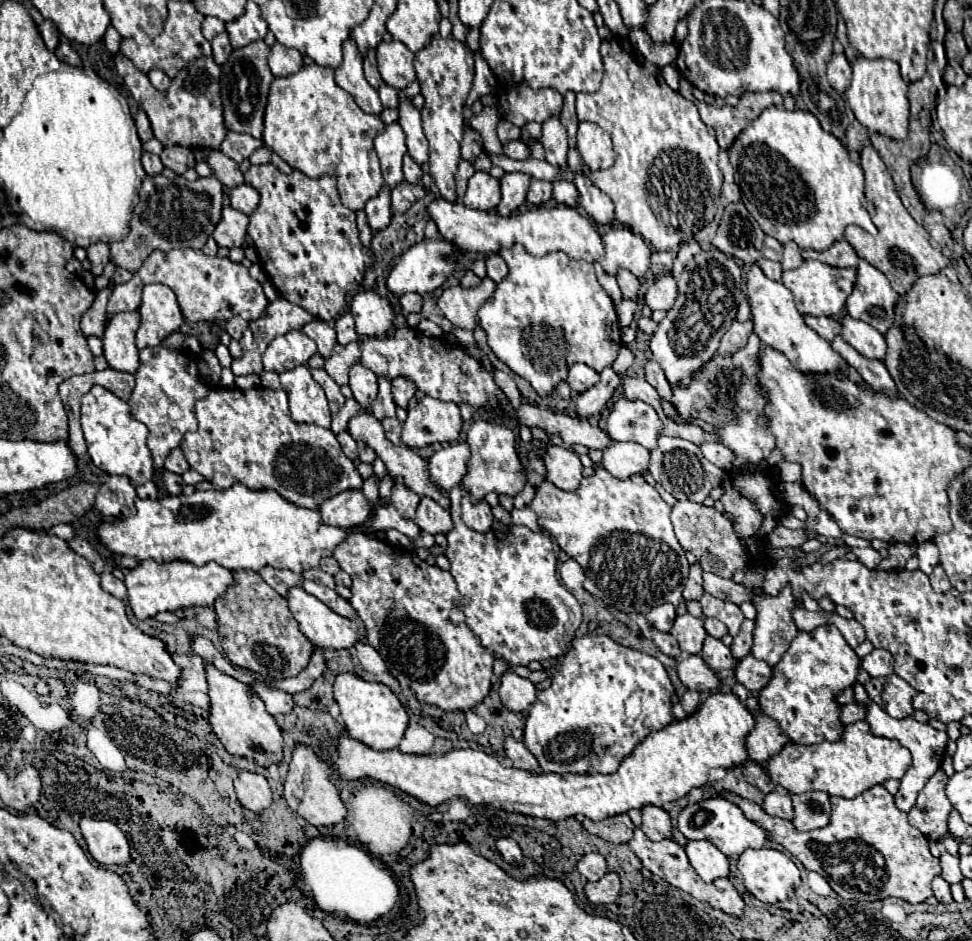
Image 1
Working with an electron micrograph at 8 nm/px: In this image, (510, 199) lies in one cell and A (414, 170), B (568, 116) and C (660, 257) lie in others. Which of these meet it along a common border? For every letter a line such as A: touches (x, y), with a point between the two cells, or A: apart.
A: apart
B: apart
C: apart

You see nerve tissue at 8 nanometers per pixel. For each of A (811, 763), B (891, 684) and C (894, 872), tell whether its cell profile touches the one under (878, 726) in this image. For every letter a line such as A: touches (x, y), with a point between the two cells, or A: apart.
A: touches (892, 739)
B: touches (881, 706)
C: touches (897, 806)

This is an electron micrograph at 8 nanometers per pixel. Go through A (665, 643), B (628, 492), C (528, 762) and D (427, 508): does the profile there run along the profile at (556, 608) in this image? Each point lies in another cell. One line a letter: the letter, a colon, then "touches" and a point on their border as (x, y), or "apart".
A: apart
B: touches (547, 533)
C: apart
D: touches (452, 523)

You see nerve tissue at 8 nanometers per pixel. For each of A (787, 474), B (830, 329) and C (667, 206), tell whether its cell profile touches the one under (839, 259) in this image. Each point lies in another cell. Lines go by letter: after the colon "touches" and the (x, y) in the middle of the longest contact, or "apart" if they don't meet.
A: apart
B: apart
C: apart

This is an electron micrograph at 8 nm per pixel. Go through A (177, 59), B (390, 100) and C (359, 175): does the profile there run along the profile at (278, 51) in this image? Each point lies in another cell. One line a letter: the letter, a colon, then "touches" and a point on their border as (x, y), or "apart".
A: apart
B: apart
C: touches (289, 74)

